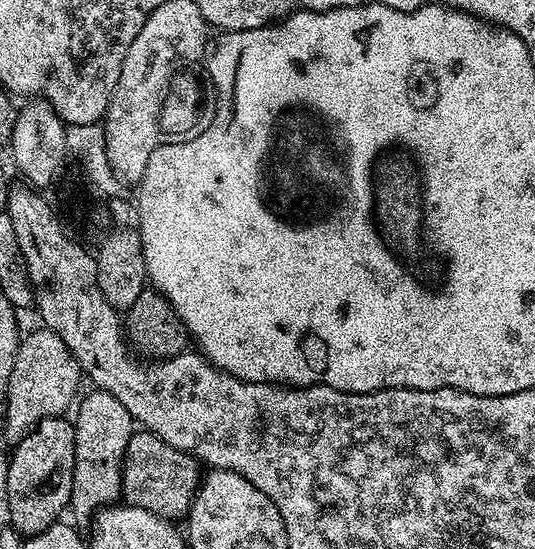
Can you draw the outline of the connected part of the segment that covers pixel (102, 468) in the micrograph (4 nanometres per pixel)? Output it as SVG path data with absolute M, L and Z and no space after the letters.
M99 390L91 391L88 393L85 391L74 408L76 441L74 442L74 482L70 505L70 512L73 512L78 519L88 521L91 521L101 508L115 505L121 499L124 455L134 431L134 421L130 410L126 410L126 406L122 406L122 402L114 398L114 394Z

